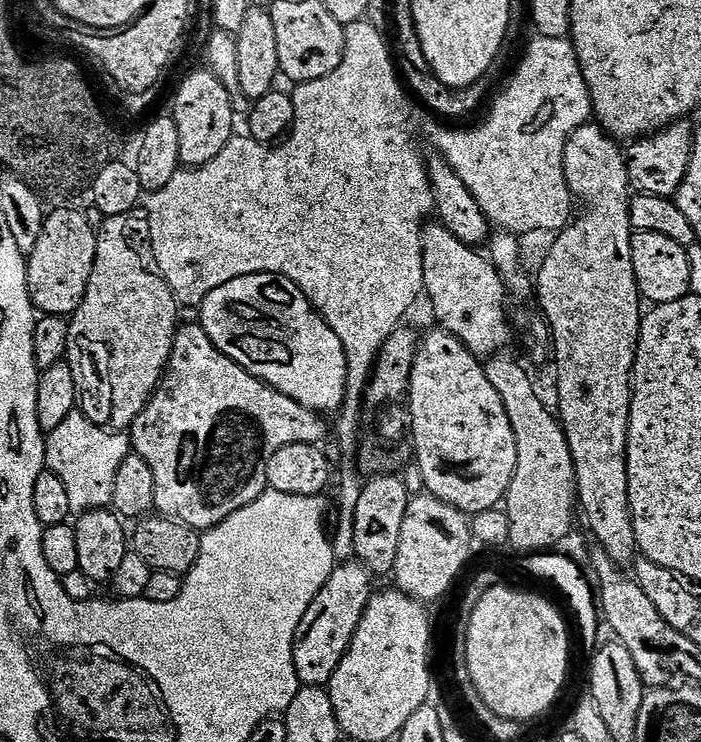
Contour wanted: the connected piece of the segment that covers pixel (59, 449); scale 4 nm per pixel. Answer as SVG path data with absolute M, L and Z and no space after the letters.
M77 410L68 415L52 432L47 433L44 445L44 463L47 471L61 479L70 498L73 513L93 512L95 508L108 508L114 498L114 478L118 466L130 455L130 440L124 432L113 432L84 417Z

